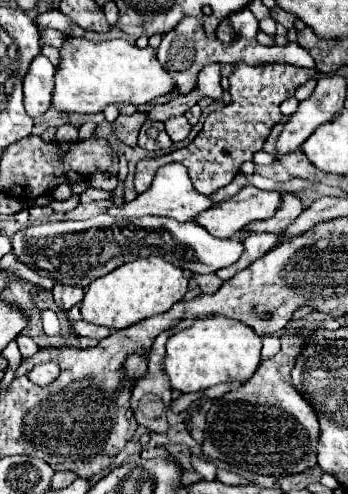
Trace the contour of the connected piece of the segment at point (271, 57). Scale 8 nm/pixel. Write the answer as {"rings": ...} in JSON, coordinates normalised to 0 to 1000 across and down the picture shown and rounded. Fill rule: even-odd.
{"rings":[[[534,36],[529,45],[506,49],[494,65],[477,65],[466,73],[460,97],[454,97],[454,121],[460,130],[494,150],[506,166],[506,182],[523,190],[540,190],[552,178],[563,178],[563,154],[569,146],[609,126],[707,126],[707,130],[747,130],[747,126],[805,126],[805,130],[839,130],[856,138],[897,138],[902,121],[897,113],[862,97],[851,85],[828,85],[822,93],[753,93],[736,81],[707,81],[707,77],[672,77],[661,85],[632,85],[626,77],[586,73],[586,57],[575,40],[563,36]]]}

